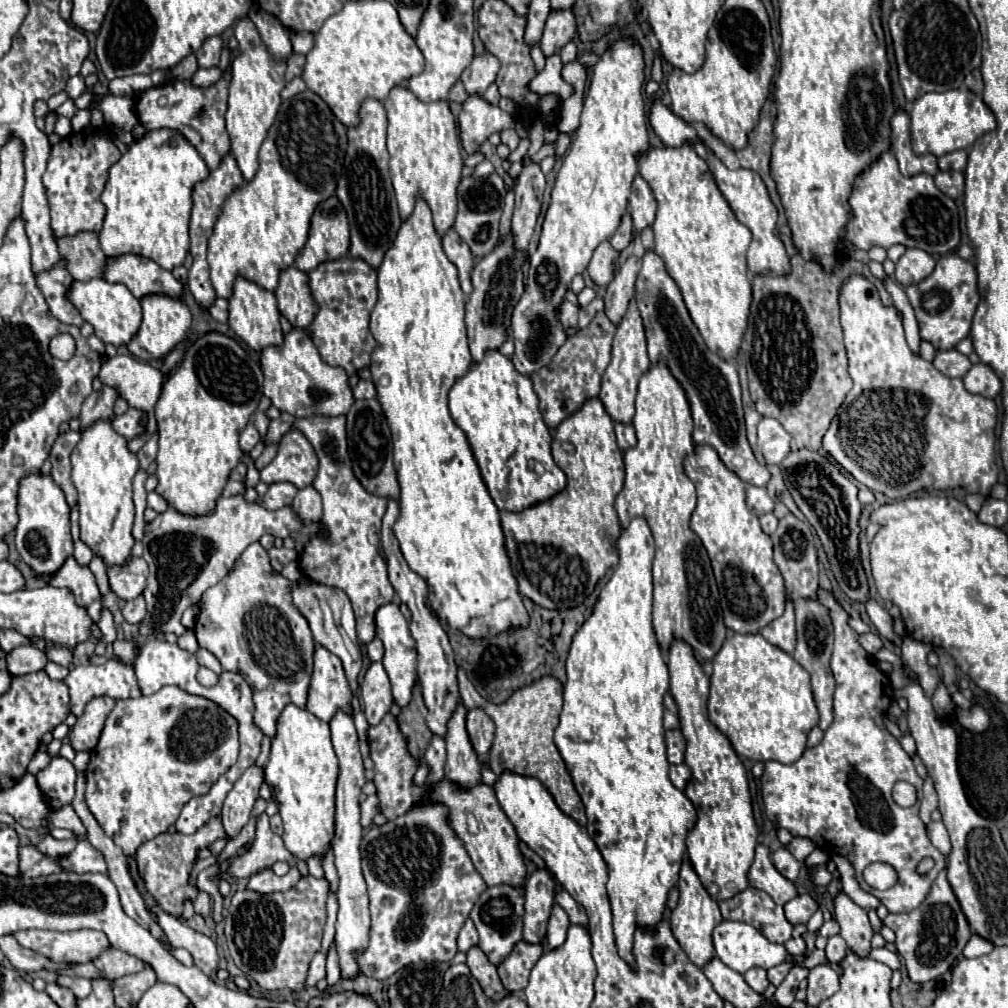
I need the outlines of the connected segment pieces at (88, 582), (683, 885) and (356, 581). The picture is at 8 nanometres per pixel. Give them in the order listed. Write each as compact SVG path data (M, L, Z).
M67 557L65 563L51 575L41 575L53 587L69 587L75 595L75 601L83 607L89 607L93 599L99 599L99 589L95 583L95 575L89 567L83 567L75 561L75 557Z
M685 859L681 865L681 873L679 873L679 903L677 907L671 911L669 923L673 929L675 939L679 941L679 945L683 947L683 951L687 953L687 957L697 965L703 967L711 957L713 957L713 941L711 941L711 931L715 925L721 923L721 913L719 913L719 905L709 897L707 889L701 885L697 873L691 867L691 861Z
M345 415L339 417L303 417L297 419L295 429L299 429L307 441L313 445L319 459L319 469L313 479L313 487L323 497L323 517L321 521L329 529L329 539L313 539L305 547L299 559L299 567L305 577L311 581L339 587L351 599L355 619L357 619L357 637L361 643L369 643L375 637L375 611L383 603L389 603L395 595L387 579L387 561L381 553L379 529L381 519L387 509L387 499L369 493L355 477L351 469L351 459L347 451L347 433L345 433Z

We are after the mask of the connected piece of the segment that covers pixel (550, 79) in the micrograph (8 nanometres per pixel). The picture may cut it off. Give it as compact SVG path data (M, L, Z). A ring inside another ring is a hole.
M559 55L547 57L545 69L529 83L531 91L535 93L557 93L561 99L567 99L573 93L573 87L561 79L561 59Z

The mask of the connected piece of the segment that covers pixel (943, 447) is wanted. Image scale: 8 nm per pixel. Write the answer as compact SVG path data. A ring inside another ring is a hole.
M849 277L849 281L841 285L839 305L853 389L843 403L847 419L833 421L823 437L823 449L859 483L885 493L889 499L905 499L923 487L965 487L969 493L987 493L997 481L993 449L997 423L995 401L969 393L961 379L945 377L921 355L915 355L905 341L899 311L881 303L879 293L869 279Z

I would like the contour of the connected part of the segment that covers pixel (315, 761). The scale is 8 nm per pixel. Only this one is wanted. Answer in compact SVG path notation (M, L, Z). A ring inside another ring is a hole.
M293 703L285 705L277 719L277 733L271 741L271 757L265 767L265 783L271 785L273 791L273 801L279 805L279 815L283 819L283 841L285 847L297 857L297 859L307 859L311 855L323 855L323 851L329 847L333 839L333 813L335 813L335 781L337 781L337 757L331 747L331 737L329 737L329 725L309 713L307 709L301 709Z

